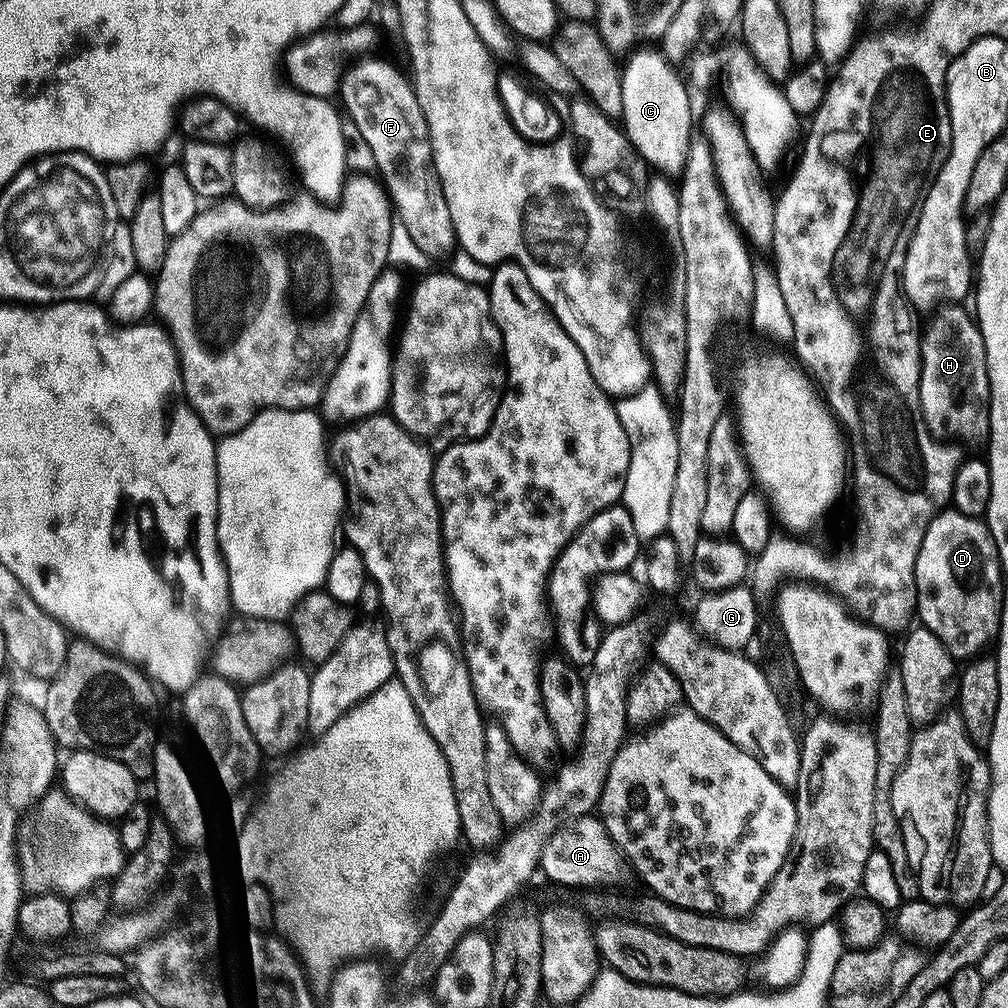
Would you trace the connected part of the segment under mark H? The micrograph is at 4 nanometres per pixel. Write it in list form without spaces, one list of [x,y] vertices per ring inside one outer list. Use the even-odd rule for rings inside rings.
[[[944,306],[931,317],[928,329],[923,329],[920,341],[920,413],[924,415],[924,425],[933,437],[965,446],[968,442],[980,443],[990,430],[988,413],[988,367],[986,366],[986,346],[980,333],[980,325],[960,306]]]

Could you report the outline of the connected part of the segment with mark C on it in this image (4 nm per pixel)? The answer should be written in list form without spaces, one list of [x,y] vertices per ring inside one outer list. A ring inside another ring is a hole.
[[[648,50],[635,51],[628,58],[628,65],[622,68],[622,127],[633,148],[660,171],[657,173],[668,178],[679,177],[689,160],[690,145],[694,140],[692,104],[679,74],[675,72],[677,69],[659,51],[644,51]]]

